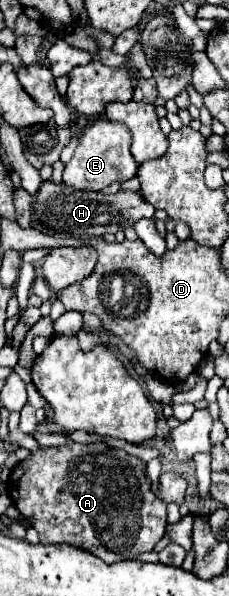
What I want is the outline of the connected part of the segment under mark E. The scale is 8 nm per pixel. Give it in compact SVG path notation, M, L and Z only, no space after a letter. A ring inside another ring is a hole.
M105 118L93 120L79 136L77 150L63 170L63 182L77 190L95 190L97 192L113 182L125 182L125 180L133 178L137 174L139 166L137 166L137 162L133 162L129 146L131 146L131 138L129 138L129 130L125 124L111 122Z

